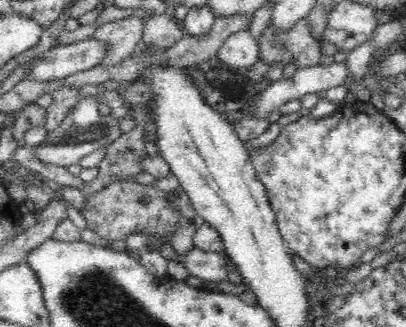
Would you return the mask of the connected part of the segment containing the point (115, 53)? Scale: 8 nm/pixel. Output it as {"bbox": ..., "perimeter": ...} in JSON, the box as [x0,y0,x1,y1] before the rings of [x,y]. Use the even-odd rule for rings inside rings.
{"bbox":[94,17,146,64],"perimeter":[[[124,17],[102,25],[94,35],[94,39],[110,45],[110,55],[102,64],[115,64],[126,59],[138,50],[143,41],[146,19],[144,17]]]}

